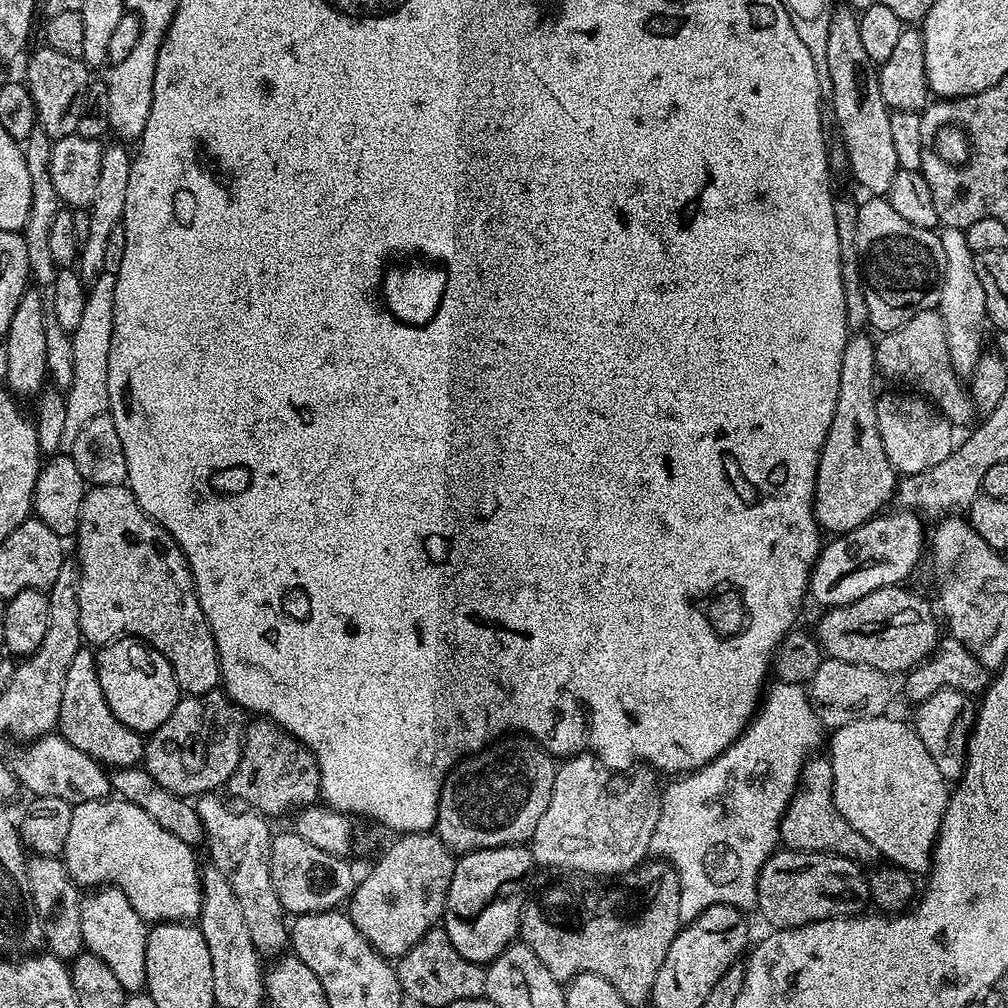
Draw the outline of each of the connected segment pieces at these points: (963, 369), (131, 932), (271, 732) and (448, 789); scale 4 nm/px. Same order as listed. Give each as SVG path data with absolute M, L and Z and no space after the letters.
M944 228L939 237L942 242L942 254L946 254L946 274L938 305L946 330L946 350L950 350L950 366L954 366L957 376L968 378L971 377L974 366L978 366L978 358L986 350L986 294L982 290L982 282L978 282L978 270L974 270L974 254L970 246L966 246L964 229Z
M111 886L101 887L81 899L80 913L85 949L110 966L111 973L118 978L126 993L141 991L146 985L146 942L149 925L134 910L134 906L130 906L126 894Z
M256 718L245 727L244 729L244 745L242 746L242 750L240 751L240 761L238 762L238 766L234 770L234 774L230 779L228 779L228 783L226 785L226 792L229 797L233 801L239 802L241 805L247 806L251 811L260 813L261 816L265 818L273 818L272 816L284 816L289 812L289 814L295 813L297 810L301 808L308 808L310 805L317 803L321 799L320 794L320 767L318 766L318 762L314 758L314 754L306 747L303 742L301 742L298 738L294 738L291 732L287 732L285 728L282 726L278 726L274 721L269 720L267 718Z
M523 734L489 743L459 760L444 780L435 835L453 854L531 841L538 818L550 806L557 767L557 761L545 748Z

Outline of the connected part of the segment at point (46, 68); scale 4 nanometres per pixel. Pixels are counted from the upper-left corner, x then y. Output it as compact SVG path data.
M47 46L40 49L28 60L28 77L26 83L30 94L34 98L36 107L36 119L39 127L52 141L61 140L64 136L73 135L74 116L72 103L85 95L85 89L90 83L90 69L79 56L70 54L58 54L58 50Z

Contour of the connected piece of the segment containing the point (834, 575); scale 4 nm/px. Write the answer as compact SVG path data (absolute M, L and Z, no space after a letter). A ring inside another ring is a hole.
M895 511L876 516L854 530L829 539L832 541L821 547L820 557L812 568L807 595L824 604L825 609L841 608L844 604L858 602L858 598L866 598L866 594L874 594L874 590L903 585L916 559L923 552L925 555L926 528L924 532L925 521L917 513Z

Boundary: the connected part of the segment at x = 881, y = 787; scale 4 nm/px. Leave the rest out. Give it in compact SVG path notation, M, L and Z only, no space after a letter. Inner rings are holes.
M885 714L862 722L850 722L831 733L832 797L838 814L842 814L842 818L846 818L846 822L850 822L850 826L854 826L887 863L909 874L924 874L932 866L932 849L946 814L950 784L938 774L938 766L934 766L934 758L930 758L926 746L922 746L922 738L918 738L915 727L890 717Z

